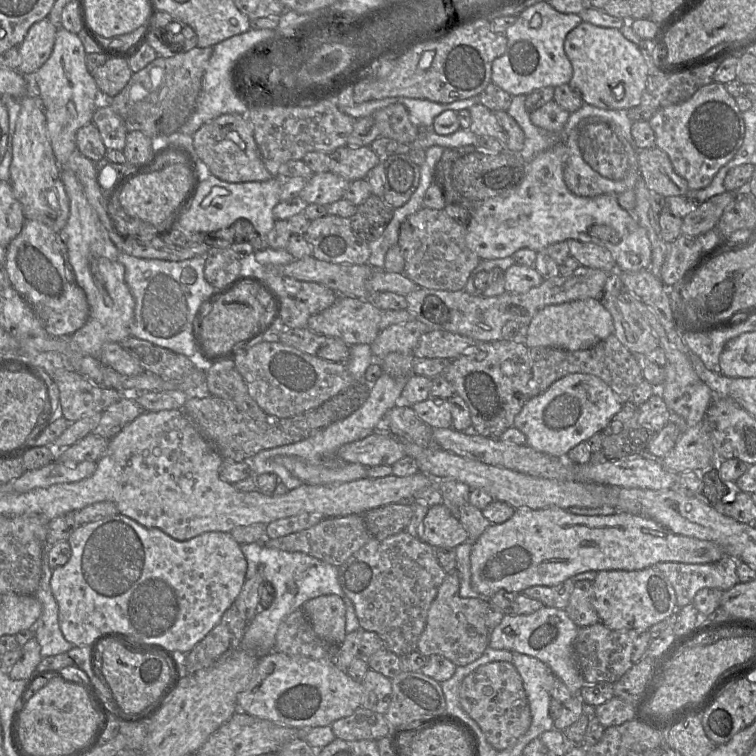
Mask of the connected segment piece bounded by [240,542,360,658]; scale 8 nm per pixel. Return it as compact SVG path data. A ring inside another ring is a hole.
M261 542L241 544L241 550L247 561L246 579L259 572L264 581L275 588L275 598L268 608L260 608L255 617L247 624L240 648L262 658L271 653L275 647L276 633L281 622L291 613L300 609L308 600L334 594L339 596L346 606L346 634L360 628L352 601L342 590L338 580L338 567L325 563L302 552L287 552L270 548Z

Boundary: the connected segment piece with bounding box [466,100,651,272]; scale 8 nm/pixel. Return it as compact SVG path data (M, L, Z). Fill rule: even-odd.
M554 100L530 114L535 126L556 135L556 142L528 164L528 174L514 192L481 200L481 205L472 211L471 220L466 227L467 246L481 260L486 260L510 257L523 248L535 252L546 251L552 244L574 239L608 249L619 271L636 272L649 269L651 243L648 234L635 216L618 204L616 195L581 197L567 188L563 176L567 148L561 140L561 132L570 114ZM594 224L612 227L616 235L618 234L618 243L590 235L589 229Z

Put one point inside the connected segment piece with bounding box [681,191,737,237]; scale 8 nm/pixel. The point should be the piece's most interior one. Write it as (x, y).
(706, 216)

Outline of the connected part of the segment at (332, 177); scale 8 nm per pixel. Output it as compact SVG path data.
M331 171L315 173L299 196L308 204L328 205L343 198L349 181Z

